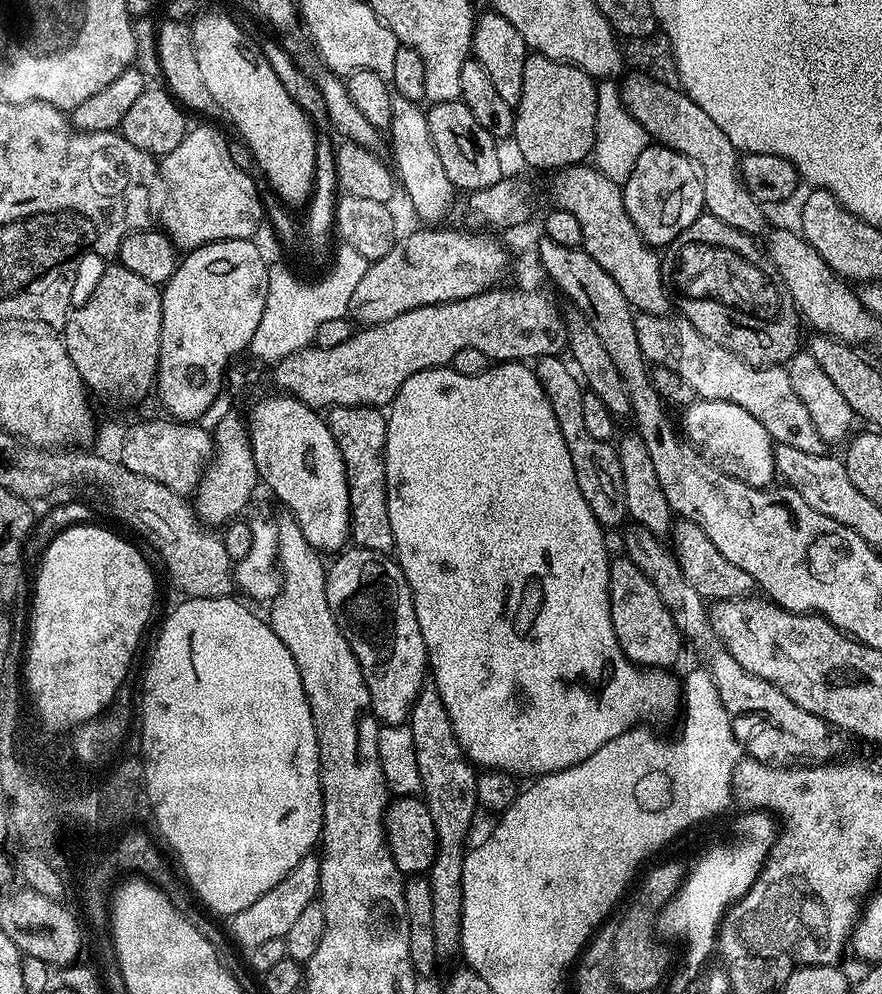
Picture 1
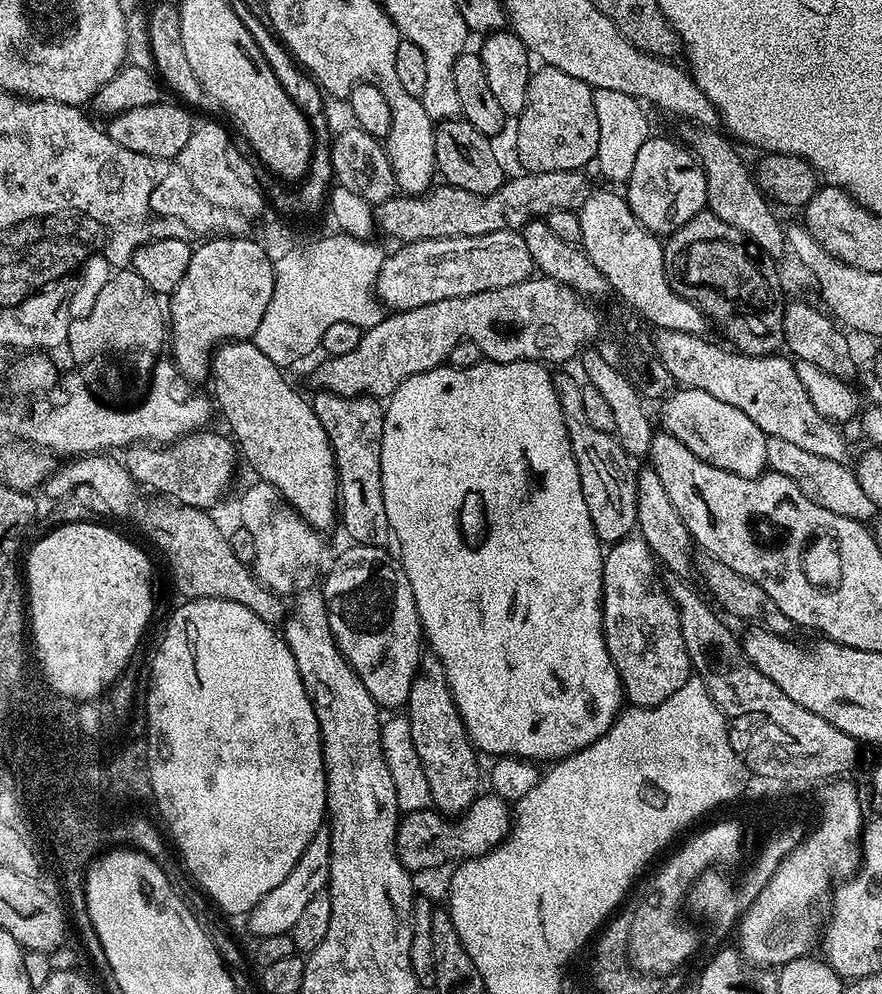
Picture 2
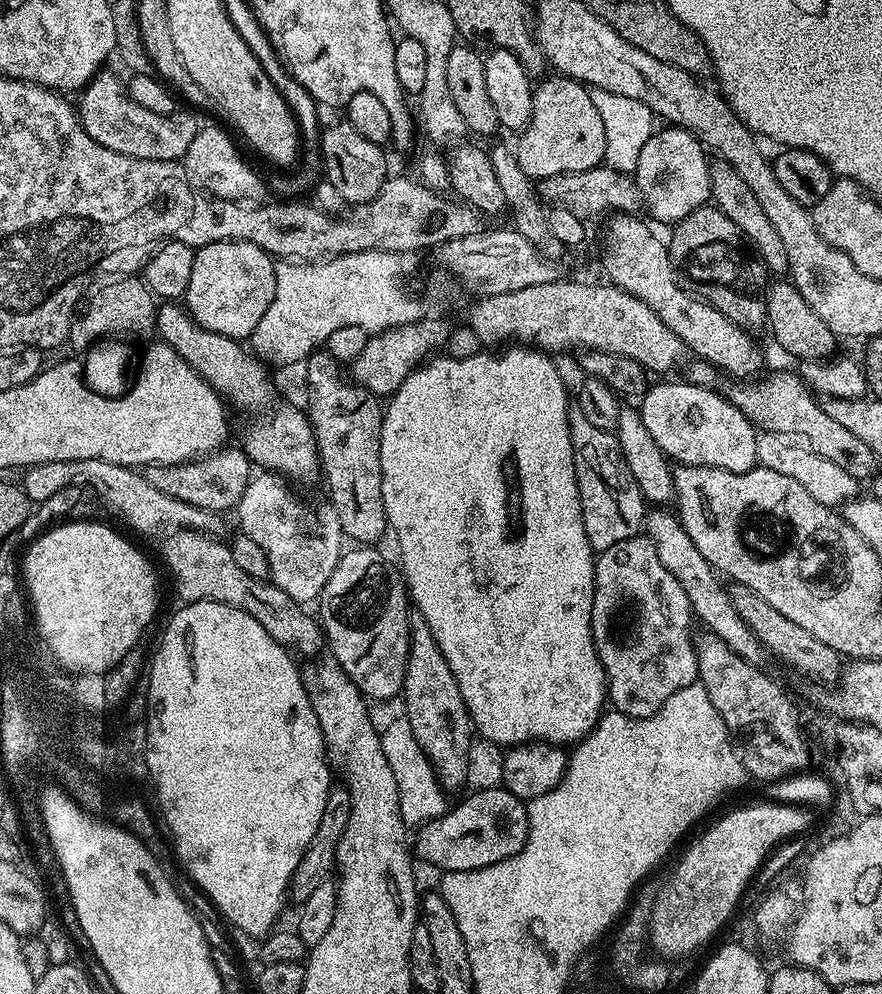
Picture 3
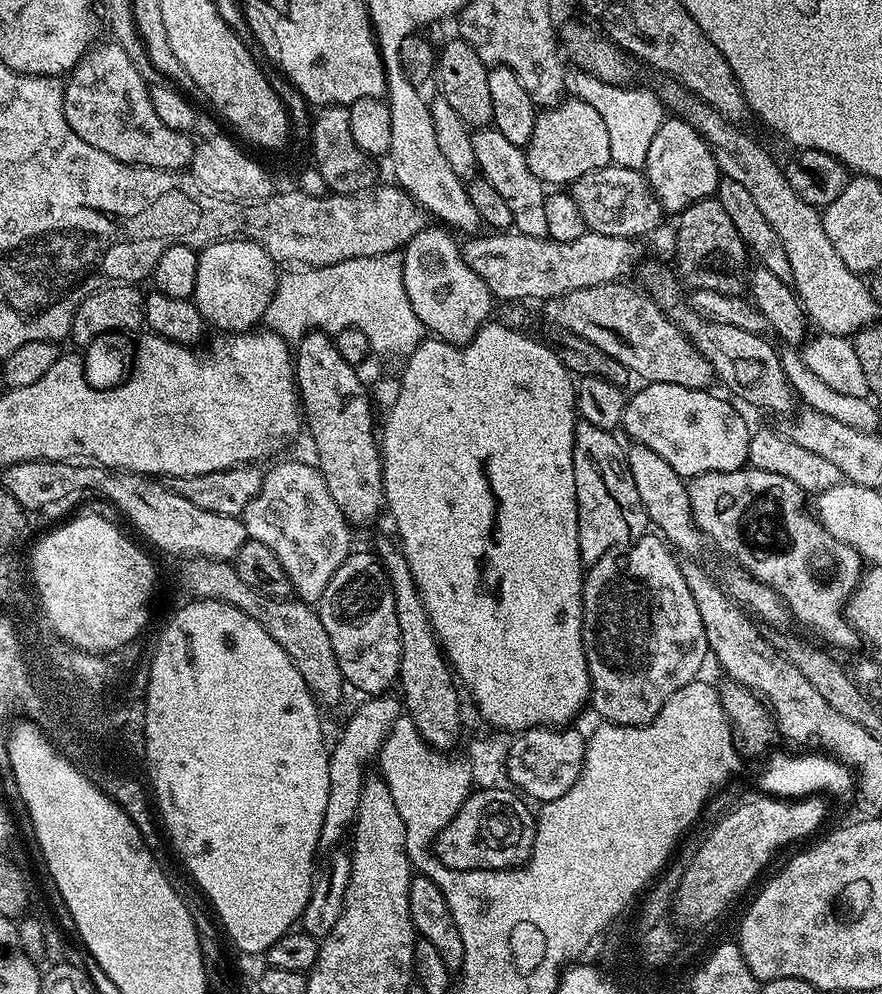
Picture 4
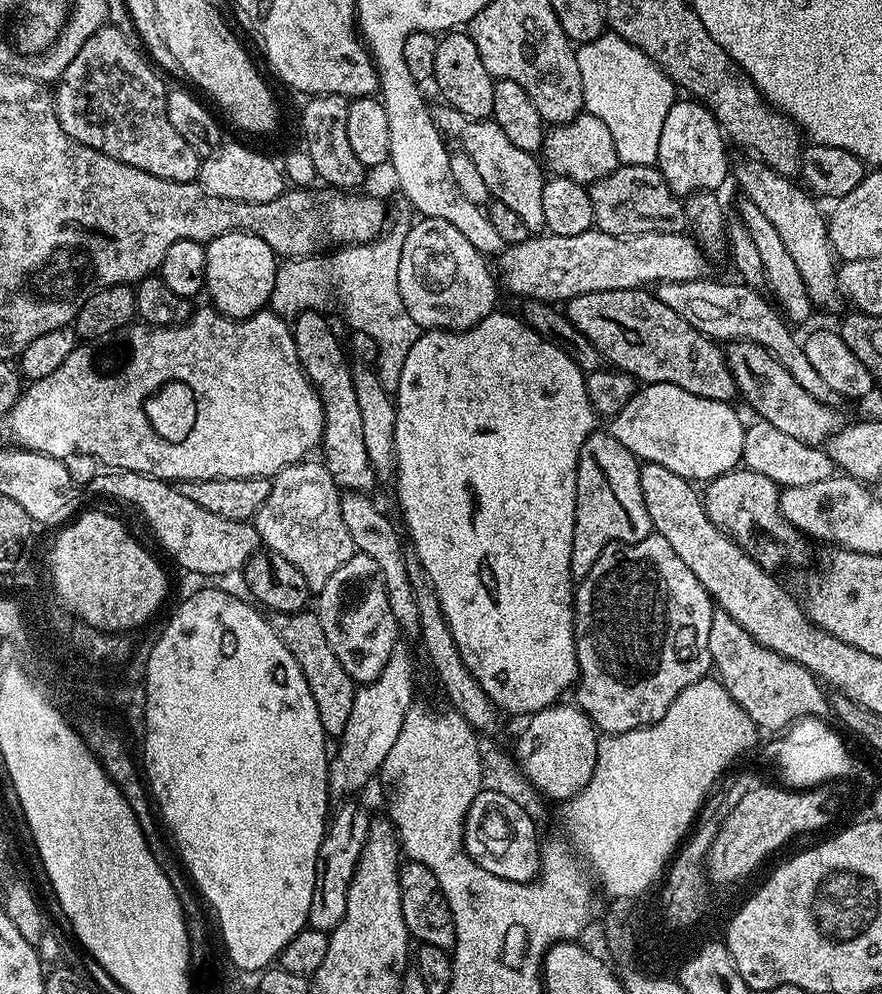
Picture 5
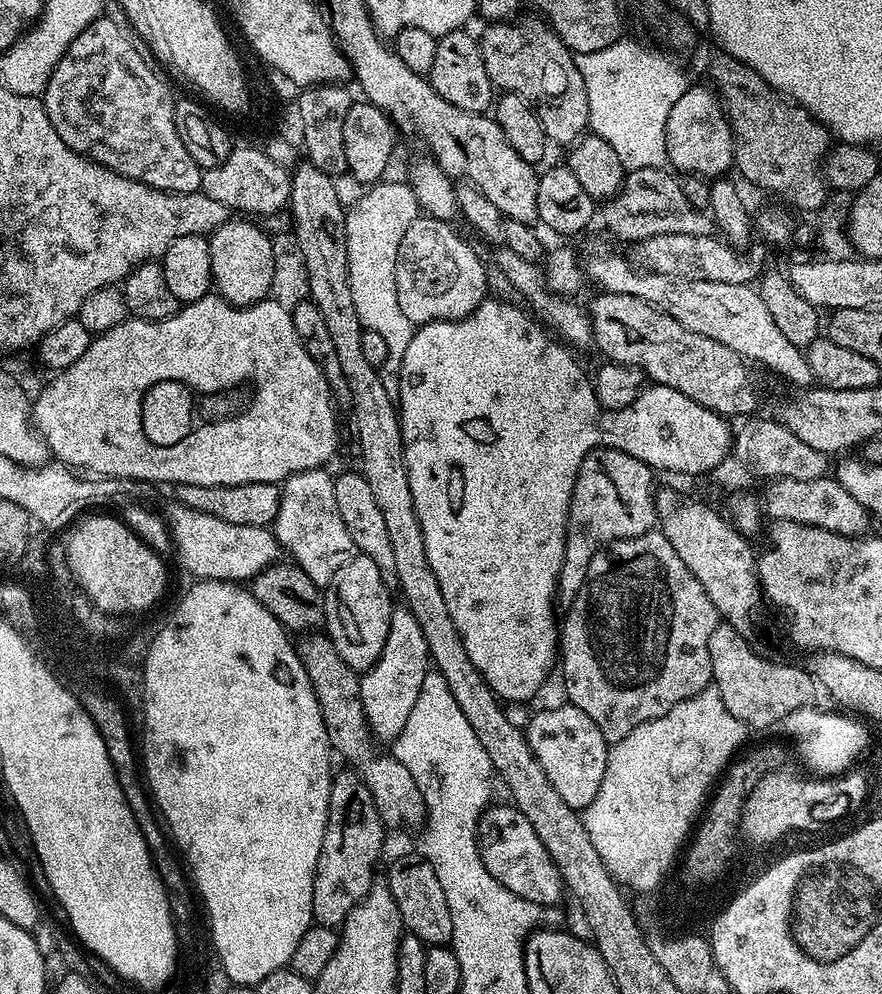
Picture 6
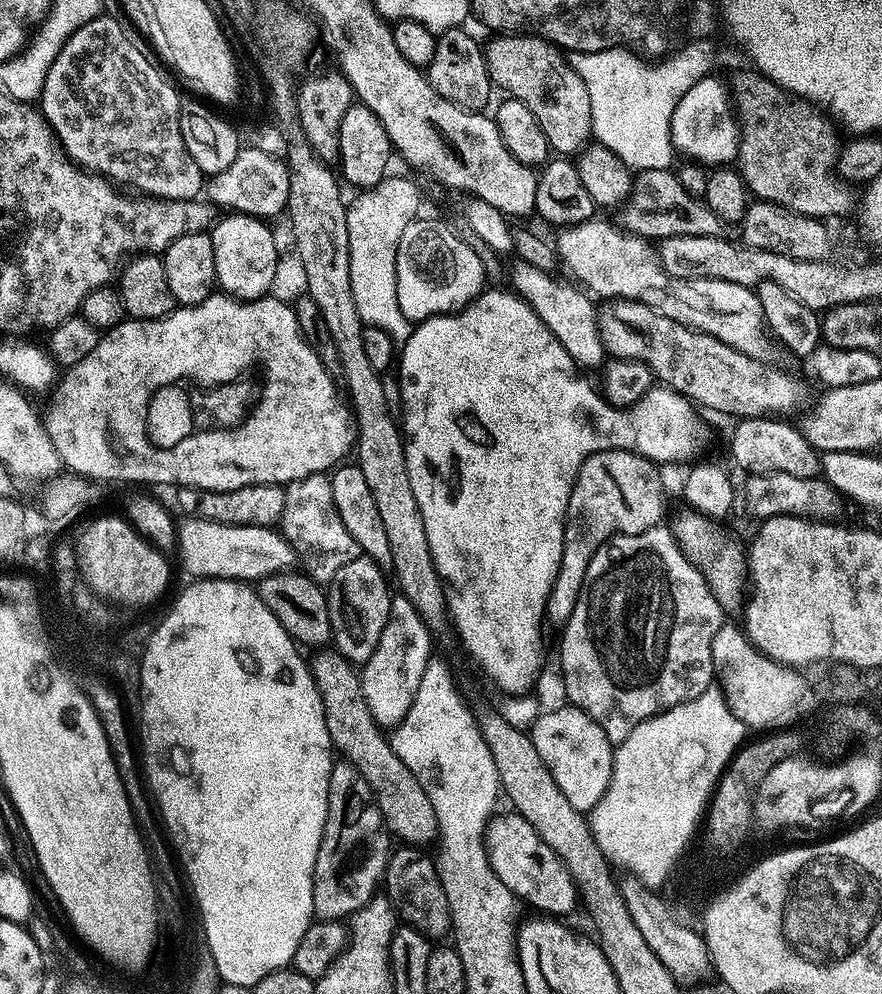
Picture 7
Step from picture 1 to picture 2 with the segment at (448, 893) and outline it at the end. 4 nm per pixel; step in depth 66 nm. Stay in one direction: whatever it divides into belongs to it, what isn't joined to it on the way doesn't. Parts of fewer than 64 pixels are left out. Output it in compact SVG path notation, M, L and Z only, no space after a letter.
M434 654L420 657L420 665L410 686L406 715L410 722L410 738L414 738L414 750L418 750L418 762L422 762L422 774L426 774L426 796L432 799L431 807L448 818L467 812L482 792L480 764L476 761L478 752L472 746L454 702L446 670Z

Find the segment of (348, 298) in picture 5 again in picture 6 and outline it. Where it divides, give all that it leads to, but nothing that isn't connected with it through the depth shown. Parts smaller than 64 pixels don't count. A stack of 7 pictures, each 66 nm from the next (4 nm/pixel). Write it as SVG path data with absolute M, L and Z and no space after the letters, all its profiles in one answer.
M388 178L371 185L365 192L368 193L353 208L349 207L344 217L348 285L350 294L354 294L354 310L358 310L360 324L363 328L375 330L386 342L386 362L378 371L390 402L399 405L402 358L406 358L406 346L410 346L414 326L410 318L402 314L402 306L398 306L398 286L394 282L394 270L398 246L402 246L402 234L410 230L422 209L416 201L411 183L408 182L399 184Z

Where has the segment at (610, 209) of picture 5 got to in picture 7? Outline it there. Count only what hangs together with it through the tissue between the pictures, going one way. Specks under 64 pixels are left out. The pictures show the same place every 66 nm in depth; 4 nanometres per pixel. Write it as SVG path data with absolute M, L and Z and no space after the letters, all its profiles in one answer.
M646 170L633 181L633 194L623 207L625 232L643 236L646 240L659 242L675 236L724 236L725 221L716 216L714 210L699 196L693 196L678 182L675 171Z

